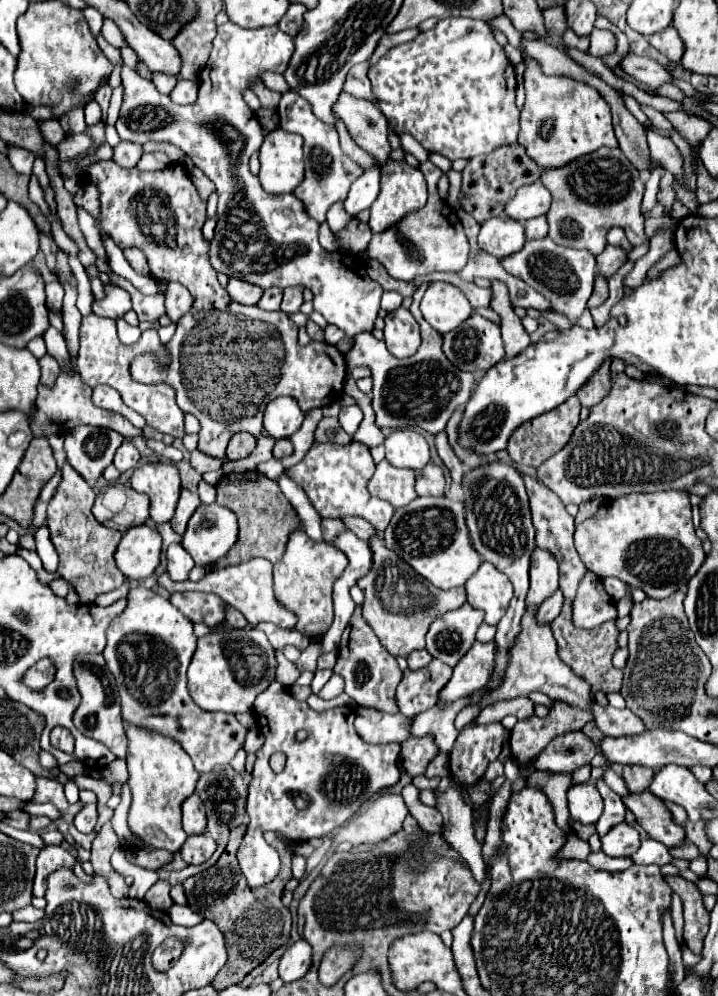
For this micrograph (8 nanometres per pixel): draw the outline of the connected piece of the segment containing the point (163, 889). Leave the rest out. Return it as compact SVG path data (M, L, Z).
M160 880L148 890L148 896L144 898L144 902L148 902L148 906L152 906L154 910L166 912L172 906L172 898L170 898L168 892L170 892L170 884Z

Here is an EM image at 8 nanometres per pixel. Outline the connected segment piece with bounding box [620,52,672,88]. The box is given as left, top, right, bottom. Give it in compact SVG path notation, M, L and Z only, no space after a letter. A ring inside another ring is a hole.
M628 52L622 62L620 68L624 74L632 76L634 80L640 80L652 88L658 88L662 84L668 84L672 80L672 76L668 74L668 70L664 70L656 60L646 58L646 56L636 56L632 52Z

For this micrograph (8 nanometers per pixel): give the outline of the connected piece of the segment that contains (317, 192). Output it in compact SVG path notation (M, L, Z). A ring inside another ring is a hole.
M294 90L284 92L282 100L276 108L278 116L280 116L280 124L282 130L286 132L296 132L304 138L304 164L306 164L306 176L302 180L302 184L294 190L294 196L304 204L306 212L316 220L316 222L324 222L326 220L326 212L334 202L344 202L344 198L348 196L348 190L352 186L352 182L356 178L360 178L360 174L364 172L352 158L344 156L340 150L340 142L338 142L338 132L336 128L320 122L314 114L312 114L312 106L308 106L308 100L300 98L300 94L296 94Z

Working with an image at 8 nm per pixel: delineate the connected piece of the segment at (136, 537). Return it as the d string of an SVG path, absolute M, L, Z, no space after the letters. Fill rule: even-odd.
M140 524L124 532L118 550L116 564L128 580L142 580L154 574L160 564L162 538L154 526Z

